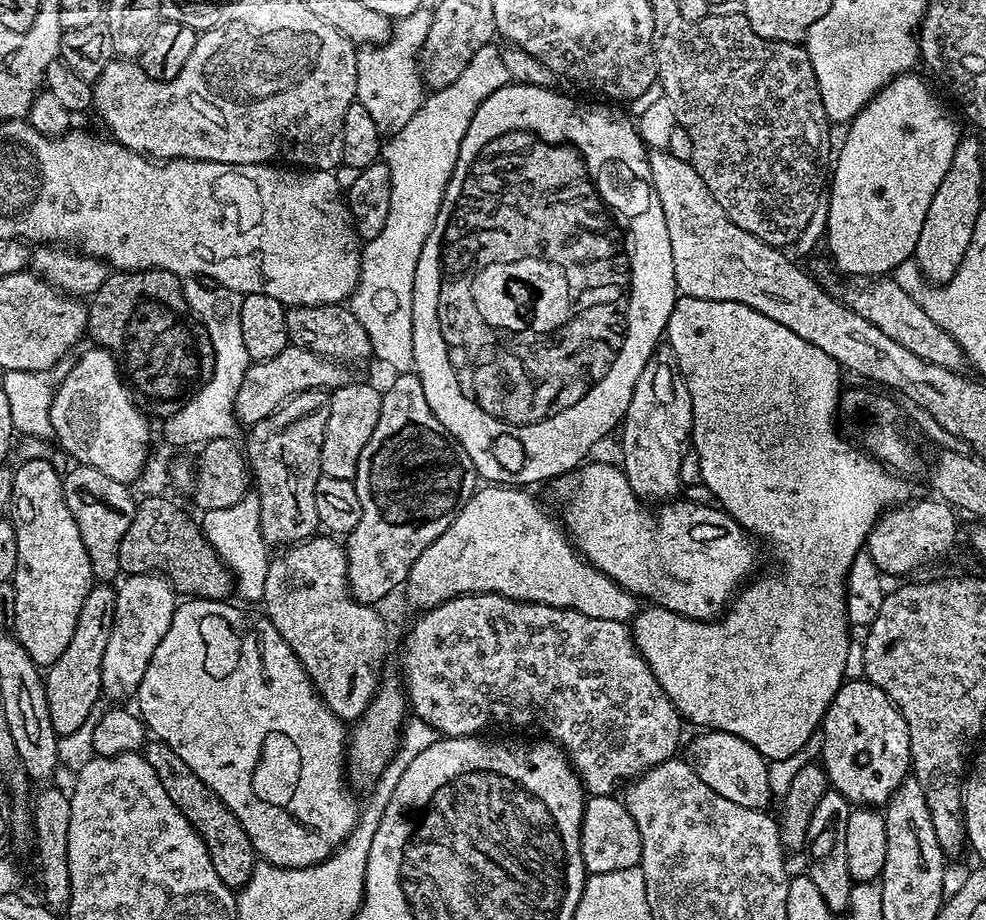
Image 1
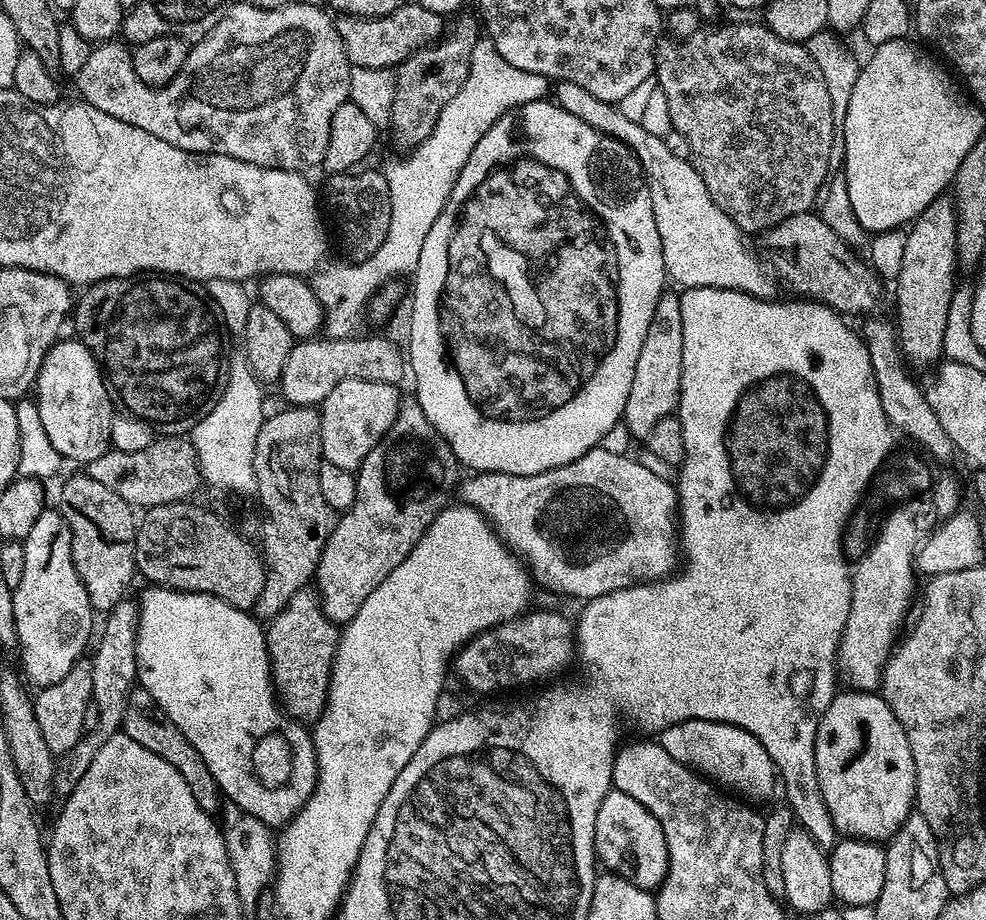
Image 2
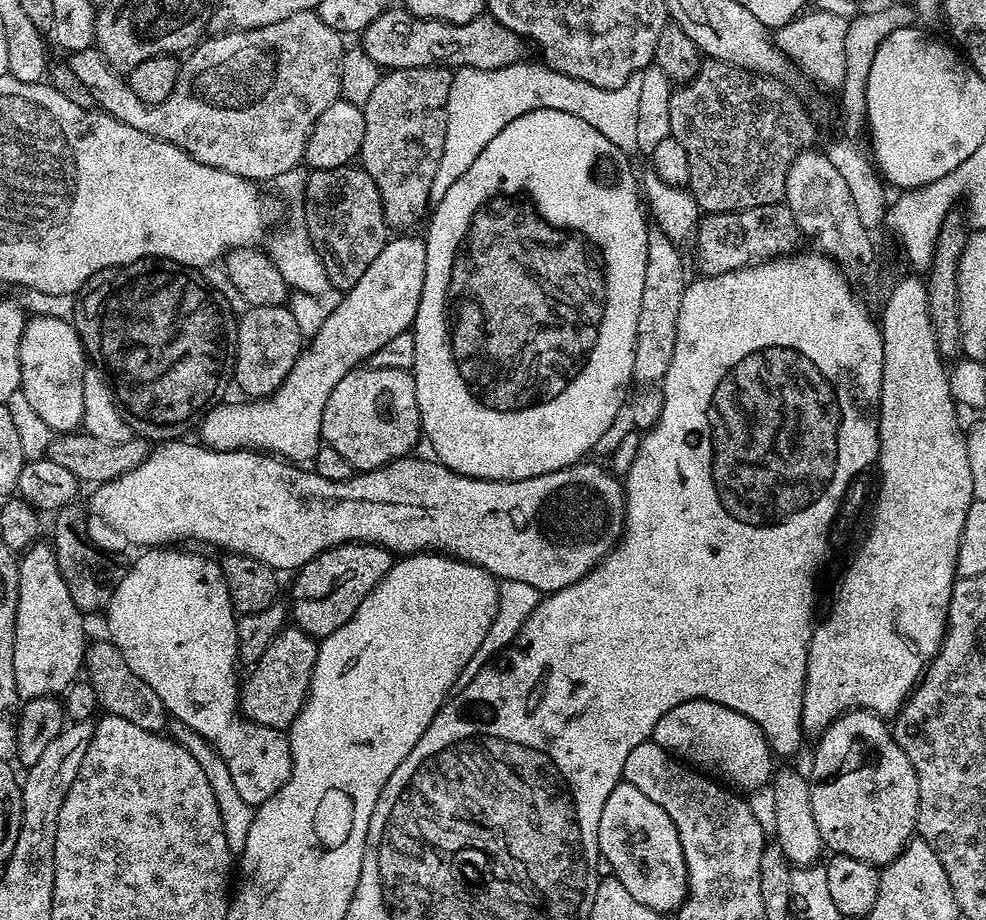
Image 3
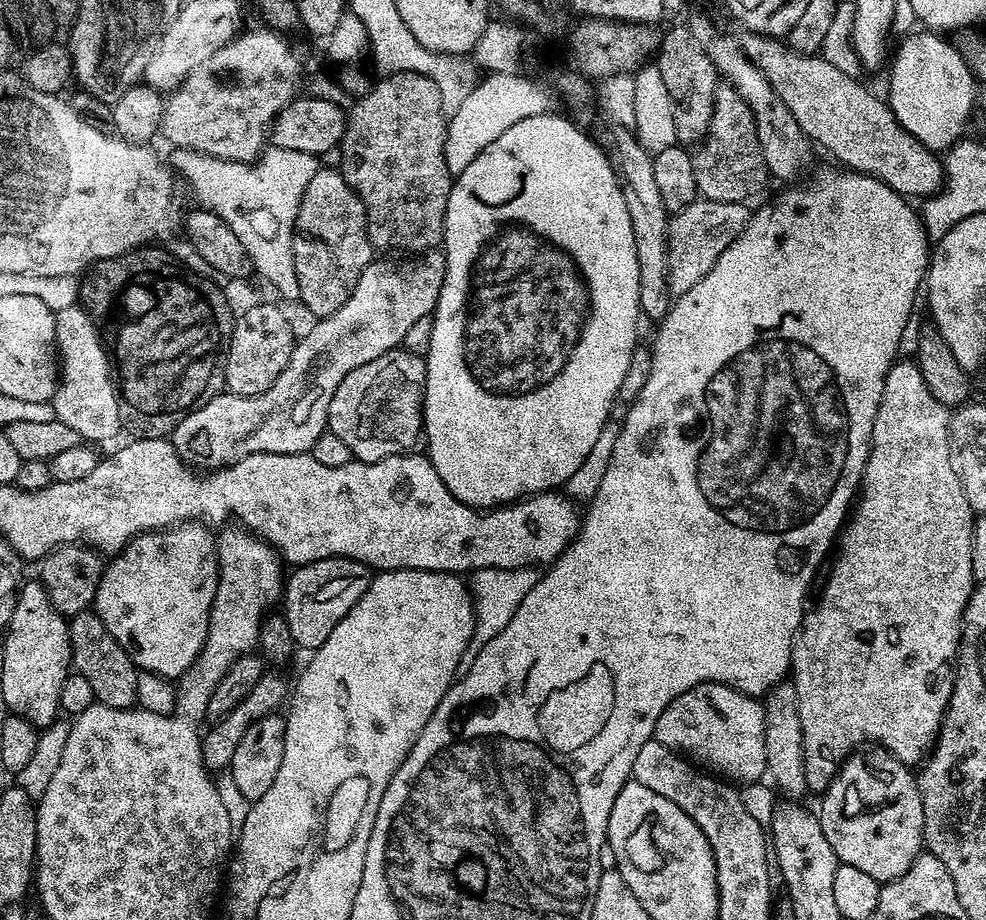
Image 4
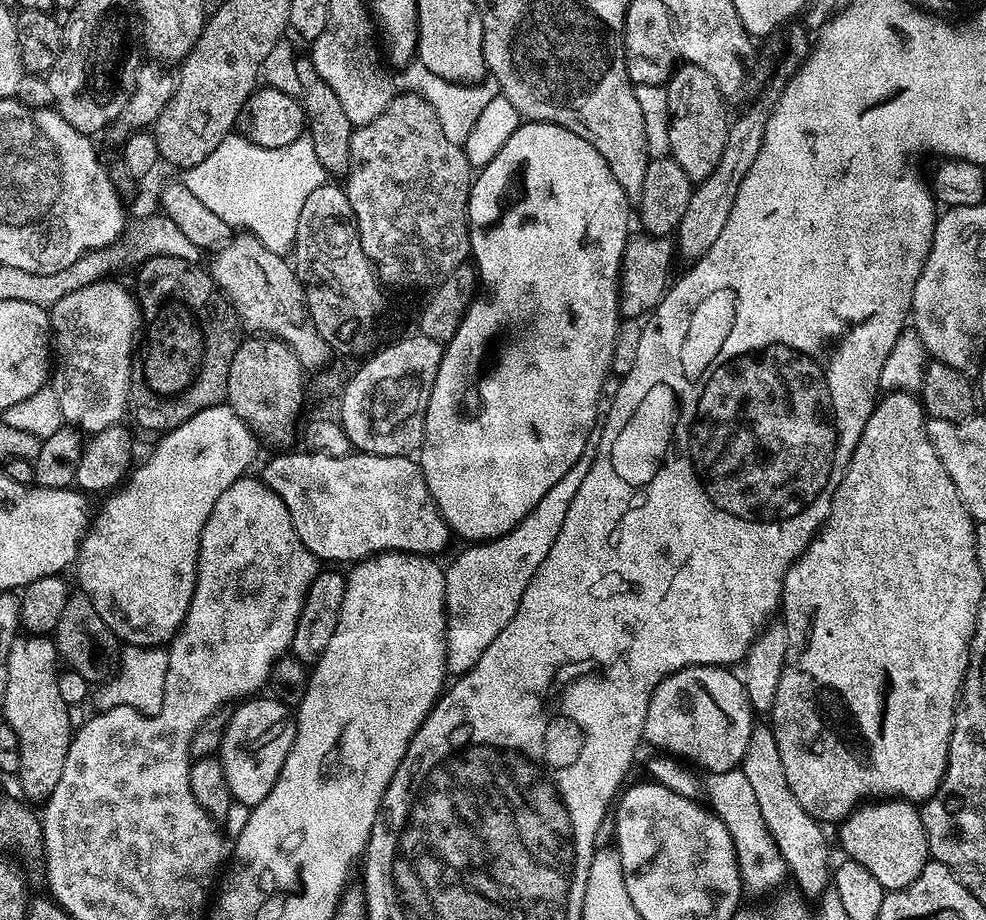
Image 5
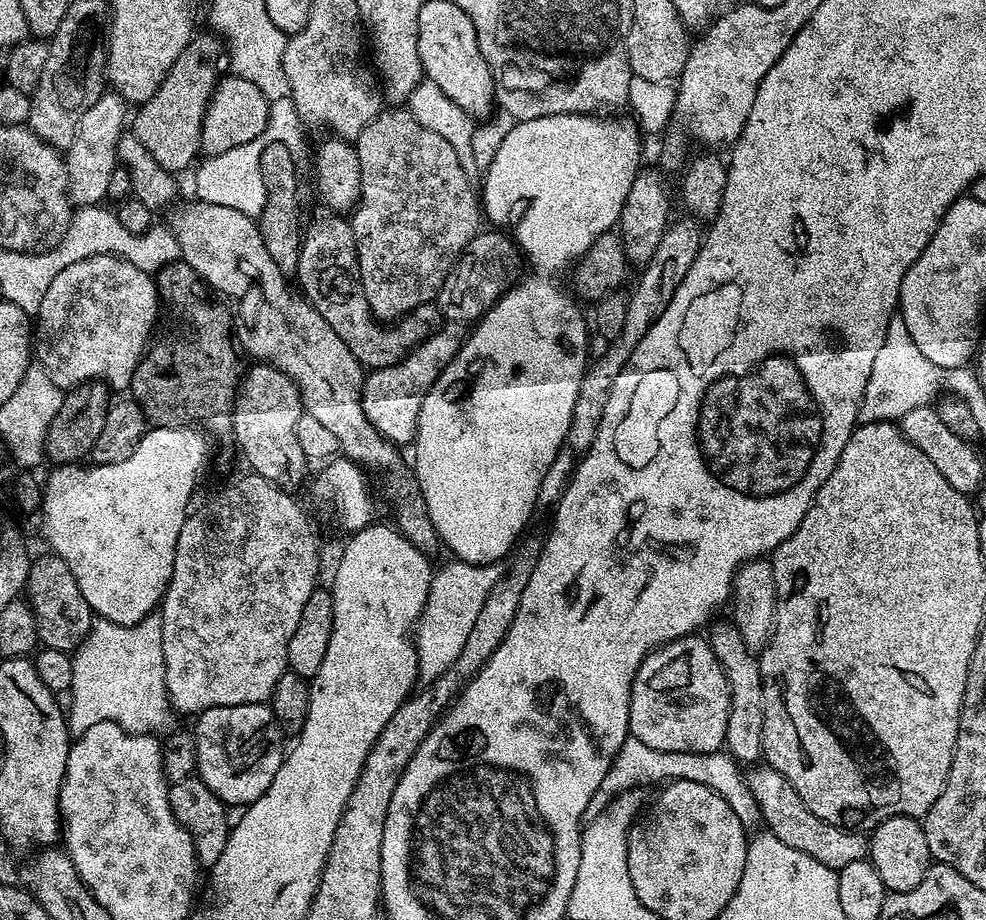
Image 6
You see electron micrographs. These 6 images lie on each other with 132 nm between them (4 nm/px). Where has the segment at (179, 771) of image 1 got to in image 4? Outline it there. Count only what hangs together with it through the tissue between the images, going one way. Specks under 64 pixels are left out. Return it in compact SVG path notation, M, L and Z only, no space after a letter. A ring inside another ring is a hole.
M95 611L80 612L68 620L68 633L72 643L72 668L90 682L94 689L96 703L108 708L130 708L137 703L138 678L140 672L128 655L128 651L106 630L106 626L96 615Z

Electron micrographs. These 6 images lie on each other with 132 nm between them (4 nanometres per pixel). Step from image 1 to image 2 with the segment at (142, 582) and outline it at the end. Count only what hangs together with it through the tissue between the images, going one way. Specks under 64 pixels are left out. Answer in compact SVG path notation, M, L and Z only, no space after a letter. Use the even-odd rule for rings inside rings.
M125 598L118 602L103 617L104 629L100 632L100 641L96 644L96 653L90 656L92 661L92 702L94 705L94 724L96 729L85 731L80 741L68 752L59 757L56 765L56 777L52 783L53 793L57 797L67 798L74 786L78 786L78 778L86 774L86 766L98 754L98 746L106 742L112 733L124 723L124 710L128 705L128 696L131 694L136 678L136 623L140 617L137 601Z

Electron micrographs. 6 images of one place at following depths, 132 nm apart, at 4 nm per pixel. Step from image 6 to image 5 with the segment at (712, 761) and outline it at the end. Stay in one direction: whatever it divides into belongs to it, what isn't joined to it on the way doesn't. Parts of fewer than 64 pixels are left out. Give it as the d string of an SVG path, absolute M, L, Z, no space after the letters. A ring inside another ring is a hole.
M740 769L714 772L707 777L706 796L712 799L714 810L721 820L727 824L736 844L736 857L740 862L740 881L745 893L768 892L787 881L788 864L781 858L781 852L774 842L773 834L762 816L762 806L750 786L750 778Z

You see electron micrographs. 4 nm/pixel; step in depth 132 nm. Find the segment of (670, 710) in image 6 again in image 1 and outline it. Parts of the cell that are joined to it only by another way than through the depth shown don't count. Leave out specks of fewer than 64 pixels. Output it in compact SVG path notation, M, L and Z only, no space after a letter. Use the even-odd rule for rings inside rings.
M704 730L696 735L700 736L689 742L686 756L698 778L702 778L710 790L722 794L722 798L738 802L738 806L767 809L767 804L774 800L774 795L767 777L769 761L764 759L764 755L754 750L750 742L738 738L738 734Z

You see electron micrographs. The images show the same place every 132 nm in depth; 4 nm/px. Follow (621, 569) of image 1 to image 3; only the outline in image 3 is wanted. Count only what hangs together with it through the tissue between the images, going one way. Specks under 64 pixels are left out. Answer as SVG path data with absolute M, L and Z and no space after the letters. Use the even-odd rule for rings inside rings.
M177 438L157 443L149 451L147 458L138 466L134 466L134 470L126 470L126 474L114 478L110 482L95 485L91 489L93 514L102 523L109 524L118 535L125 536L130 543L141 544L139 547L144 550L172 546L177 543L175 540L201 540L204 544L225 548L223 550L225 553L237 552L243 556L258 558L258 562L277 569L281 573L288 571L291 573L293 570L299 570L306 562L310 562L319 552L337 548L340 544L381 544L386 551L399 554L401 557L411 556L417 552L438 552L445 556L453 556L456 560L465 560L482 570L486 570L491 576L496 577L497 581L527 582L541 594L557 592L574 582L578 582L587 572L592 571L604 561L605 556L620 543L620 538L624 534L623 483L607 467L605 467L606 469L599 468L596 464L588 464L589 462L571 464L568 468L554 470L550 474L542 474L538 478L479 480L458 474L435 458L419 460L416 454L409 454L398 460L391 460L389 464L384 464L373 472L356 472L348 480L330 482L330 478L322 478L317 472L311 471L307 467L297 466L295 463L277 458L272 454L265 454L259 450L215 452L213 448L205 448L199 442L187 444L186 441L187 439Z

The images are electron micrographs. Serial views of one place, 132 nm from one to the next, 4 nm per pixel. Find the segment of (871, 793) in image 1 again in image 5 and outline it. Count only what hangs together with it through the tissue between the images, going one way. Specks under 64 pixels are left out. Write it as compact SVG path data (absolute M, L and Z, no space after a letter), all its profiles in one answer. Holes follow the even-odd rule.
M880 798L863 805L839 825L843 855L858 862L882 882L886 890L910 886L927 866L930 853L928 835L915 803L899 798Z

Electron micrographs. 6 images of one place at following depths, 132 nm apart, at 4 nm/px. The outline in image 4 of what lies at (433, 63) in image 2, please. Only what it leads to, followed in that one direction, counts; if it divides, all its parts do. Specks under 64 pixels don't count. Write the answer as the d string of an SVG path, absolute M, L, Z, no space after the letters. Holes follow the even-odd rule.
M402 72L377 80L347 113L344 139L338 145L339 171L344 173L346 182L350 182L366 206L368 241L373 249L389 248L392 254L423 254L439 249L444 242L446 202L454 179L444 153L448 120L442 94L434 80L425 74Z

